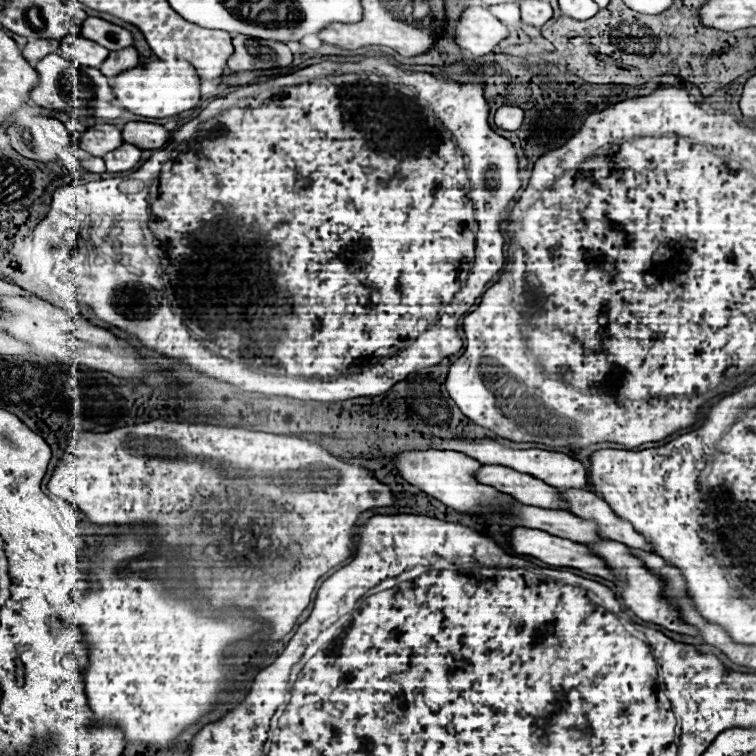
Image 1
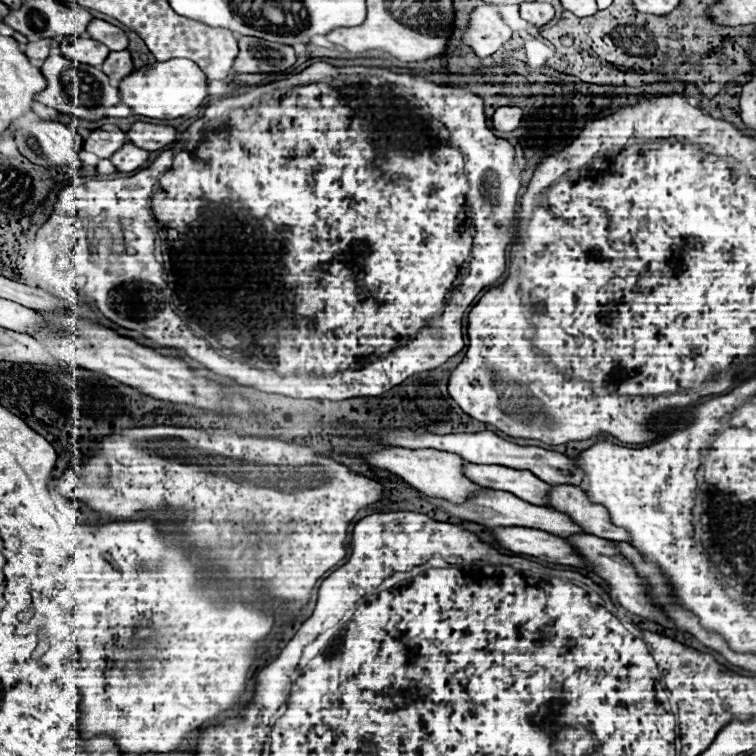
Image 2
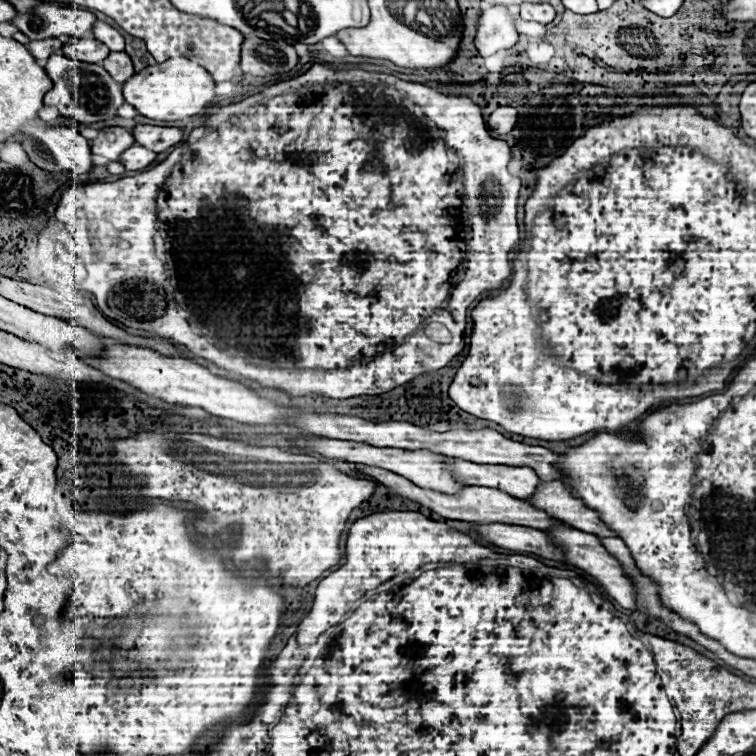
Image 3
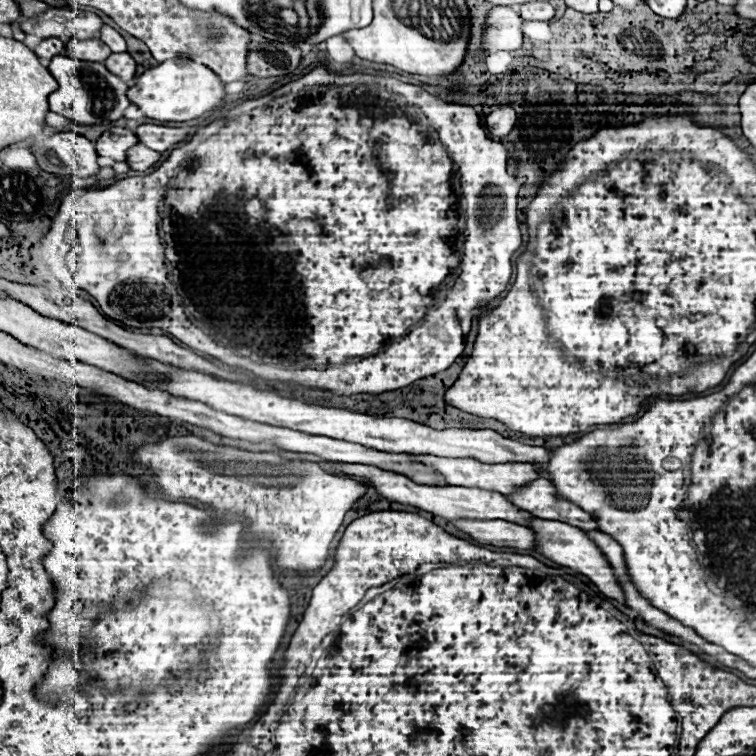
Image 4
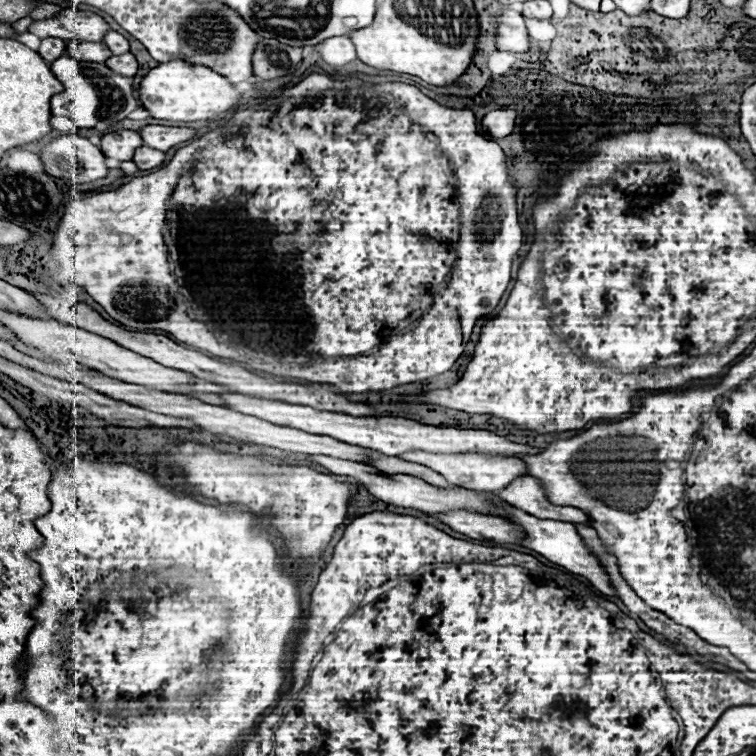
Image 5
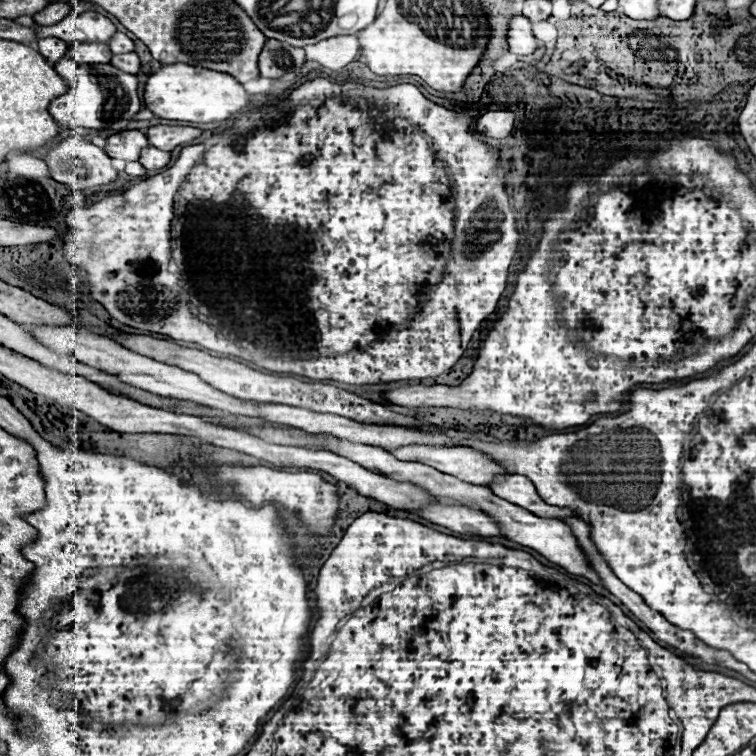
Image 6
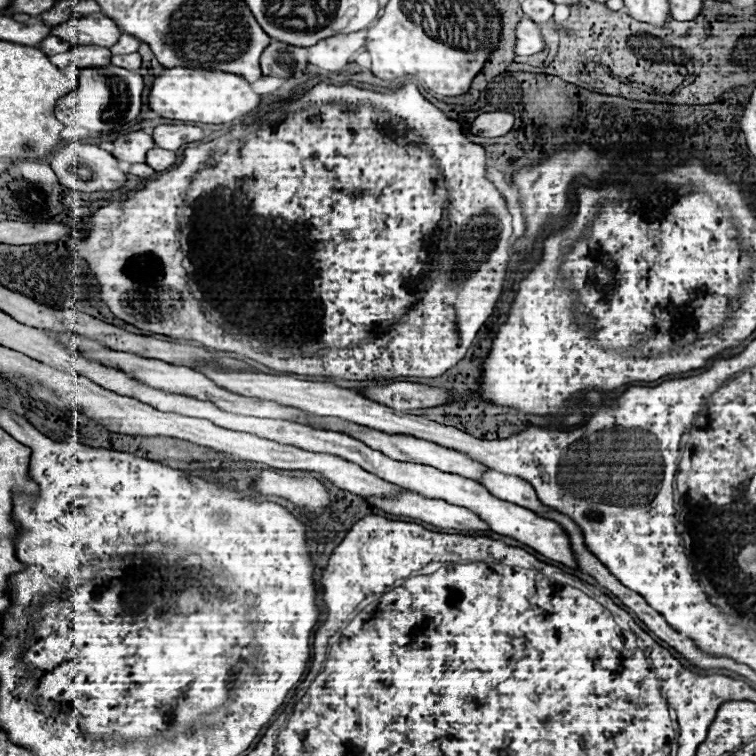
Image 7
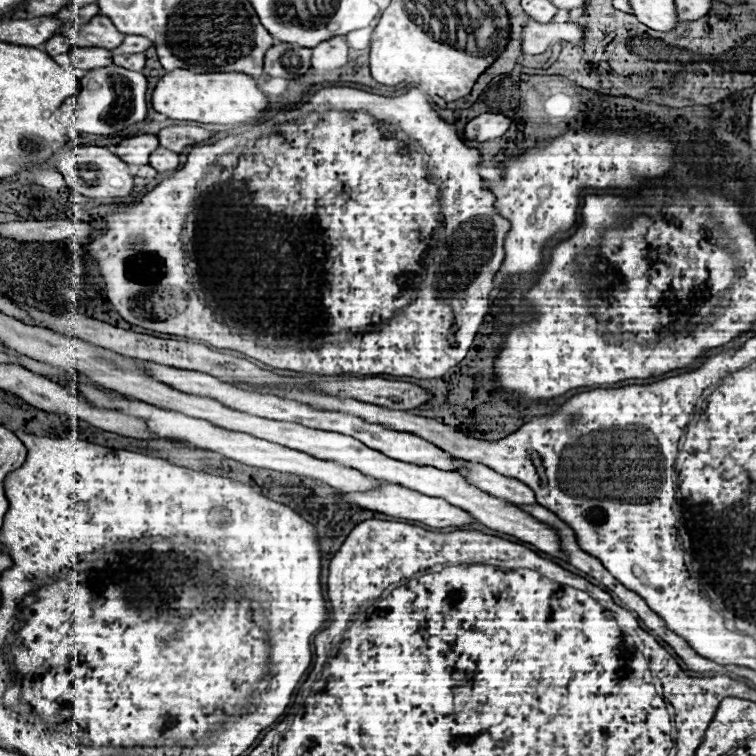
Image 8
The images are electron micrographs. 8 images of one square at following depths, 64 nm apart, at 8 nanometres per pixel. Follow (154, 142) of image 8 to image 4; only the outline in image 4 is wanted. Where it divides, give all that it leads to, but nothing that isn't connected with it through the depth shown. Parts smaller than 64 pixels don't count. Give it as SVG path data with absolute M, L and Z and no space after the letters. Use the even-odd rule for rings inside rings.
M112 128L96 140L96 150L100 156L110 156L116 162L126 160L126 152L138 144L138 136L126 128Z

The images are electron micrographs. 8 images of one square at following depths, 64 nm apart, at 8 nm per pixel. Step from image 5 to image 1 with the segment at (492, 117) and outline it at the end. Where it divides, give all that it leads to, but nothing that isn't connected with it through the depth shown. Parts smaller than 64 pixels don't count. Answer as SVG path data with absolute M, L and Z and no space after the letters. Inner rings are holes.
M502 106L496 110L496 116L494 116L494 124L500 128L500 130L518 130L522 126L522 120L524 120L524 110L518 108L518 106Z

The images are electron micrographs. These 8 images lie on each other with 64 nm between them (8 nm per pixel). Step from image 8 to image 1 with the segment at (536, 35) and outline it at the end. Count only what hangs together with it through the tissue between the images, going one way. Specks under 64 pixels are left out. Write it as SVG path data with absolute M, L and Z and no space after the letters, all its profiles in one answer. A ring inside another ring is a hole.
M472 6L456 24L456 42L474 56L486 56L508 38L508 28L482 6Z

